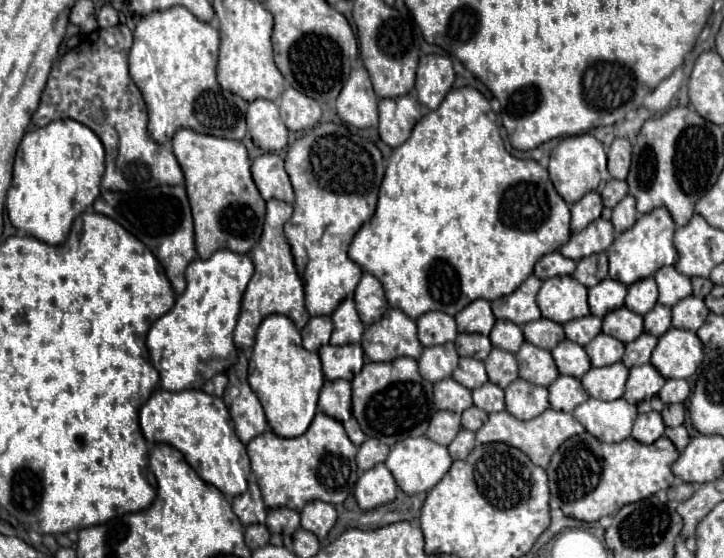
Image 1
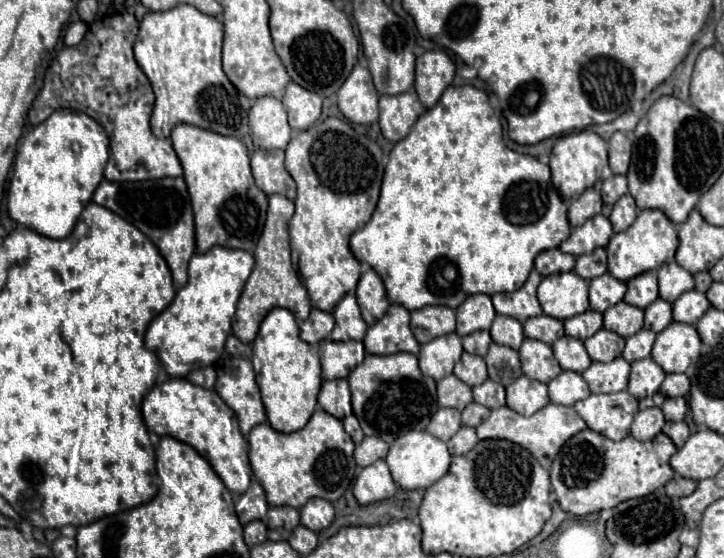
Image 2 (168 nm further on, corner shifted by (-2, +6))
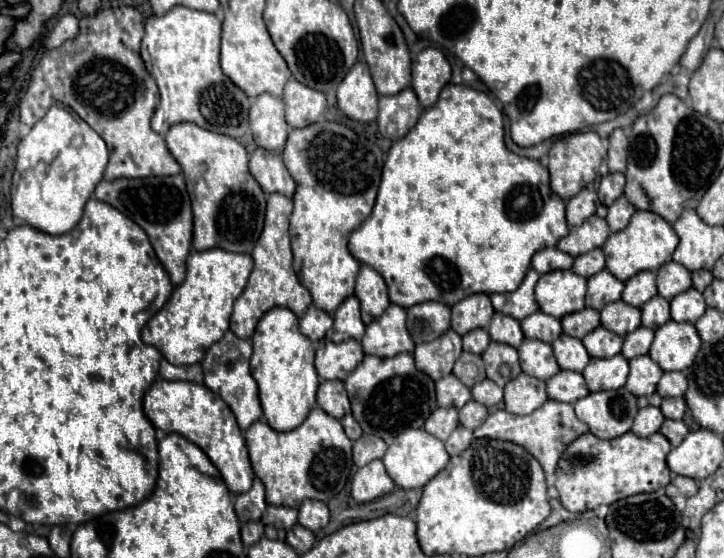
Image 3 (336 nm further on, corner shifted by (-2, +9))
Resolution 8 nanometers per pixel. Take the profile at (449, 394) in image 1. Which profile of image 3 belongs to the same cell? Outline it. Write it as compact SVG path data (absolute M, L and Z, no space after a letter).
M448 374L436 382L436 400L438 406L442 408L446 406L462 408L468 400L472 400L472 392L454 374Z

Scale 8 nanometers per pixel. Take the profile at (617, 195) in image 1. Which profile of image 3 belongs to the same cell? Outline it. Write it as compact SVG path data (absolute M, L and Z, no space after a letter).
M614 172L614 174L604 176L604 178L600 180L600 188L598 188L598 198L600 198L600 202L602 202L604 206L610 206L616 198L622 196L624 184L626 184L626 180L624 180L624 174L620 174L620 172Z

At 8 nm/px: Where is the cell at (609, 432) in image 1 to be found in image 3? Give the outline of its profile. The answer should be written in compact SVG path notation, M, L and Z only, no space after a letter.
M626 388L590 392L574 402L576 416L588 424L590 432L598 438L612 440L632 428L638 412L636 396Z

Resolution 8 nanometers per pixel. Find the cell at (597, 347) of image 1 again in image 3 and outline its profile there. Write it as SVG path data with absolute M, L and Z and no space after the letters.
M598 326L584 336L584 346L592 358L612 358L622 350L622 336Z

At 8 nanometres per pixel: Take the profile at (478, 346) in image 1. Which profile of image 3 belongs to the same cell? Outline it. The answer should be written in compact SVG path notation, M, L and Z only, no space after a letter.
M478 328L478 330L472 330L472 332L464 334L462 340L464 340L464 352L482 354L490 344L490 334L486 330Z

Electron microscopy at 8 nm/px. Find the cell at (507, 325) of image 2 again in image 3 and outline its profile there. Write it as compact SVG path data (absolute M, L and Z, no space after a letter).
M496 312L492 316L492 324L490 324L490 338L496 340L496 342L502 342L502 344L510 344L514 348L520 346L520 342L524 340L524 334L522 334L522 328L520 328L520 322L512 316L506 316L506 314L500 314Z

